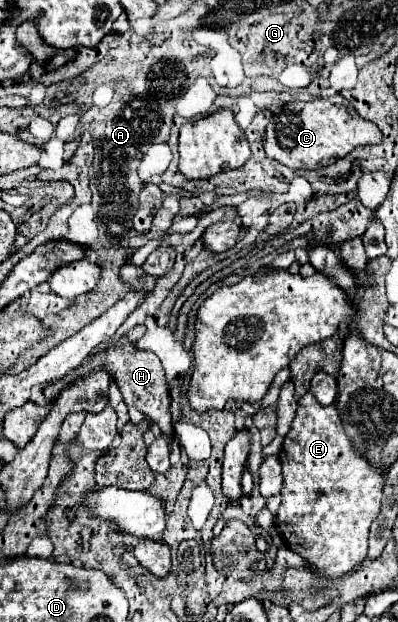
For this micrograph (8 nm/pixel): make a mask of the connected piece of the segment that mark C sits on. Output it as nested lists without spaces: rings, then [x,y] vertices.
[[[342,95],[316,97],[308,101],[290,101],[274,113],[266,125],[266,155],[290,169],[320,169],[342,159],[360,145],[376,145],[382,133],[376,125],[354,113]]]

